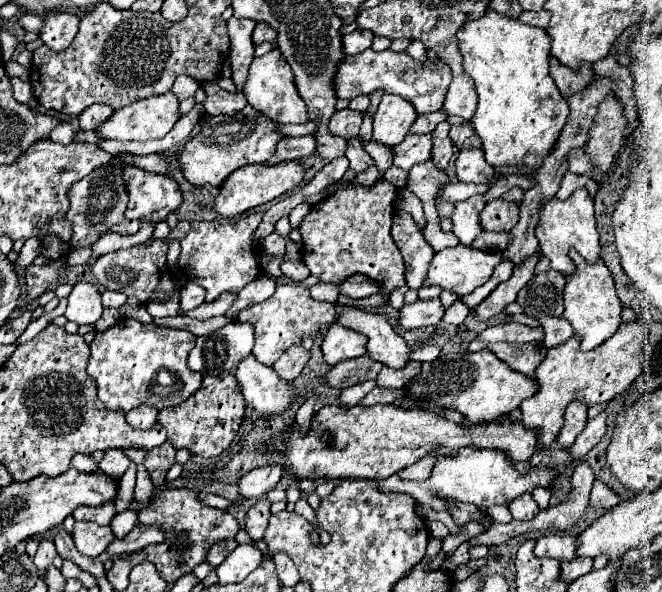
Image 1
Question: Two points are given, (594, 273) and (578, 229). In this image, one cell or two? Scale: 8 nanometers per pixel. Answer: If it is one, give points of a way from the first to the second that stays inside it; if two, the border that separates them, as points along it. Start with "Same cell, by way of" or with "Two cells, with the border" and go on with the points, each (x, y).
Two cells, with the border (567, 277), (571, 277), (577, 270), (576, 264), (573, 263), (569, 255), (571, 249), (576, 249), (578, 254), (590, 264), (602, 261)

